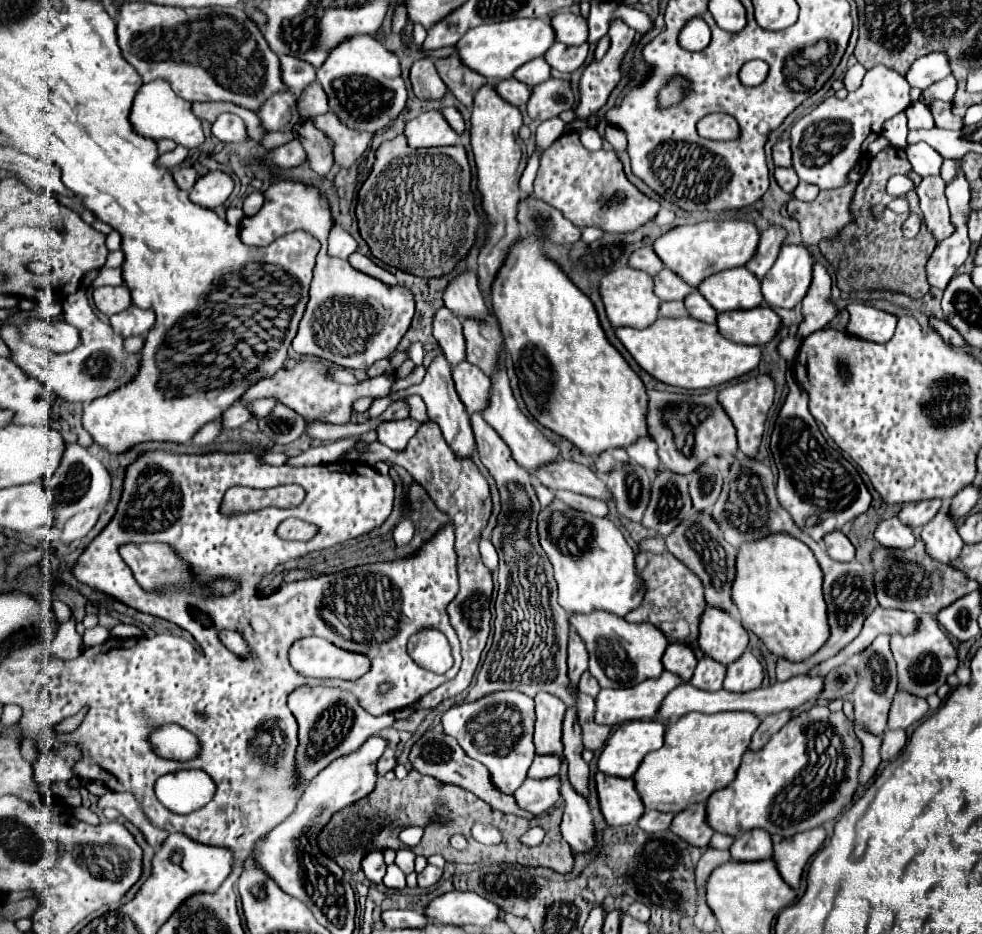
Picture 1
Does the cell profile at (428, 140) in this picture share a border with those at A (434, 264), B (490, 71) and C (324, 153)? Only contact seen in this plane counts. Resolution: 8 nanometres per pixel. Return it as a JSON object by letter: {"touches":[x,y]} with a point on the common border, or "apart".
{"A":{"touches":[427,147]},"B":"apart","C":"apart"}

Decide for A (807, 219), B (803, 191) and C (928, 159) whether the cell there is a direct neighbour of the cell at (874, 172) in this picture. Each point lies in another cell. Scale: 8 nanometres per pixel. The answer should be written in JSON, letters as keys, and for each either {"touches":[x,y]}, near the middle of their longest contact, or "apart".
{"A":{"touches":[848,223]},"B":"apart","C":{"touches":[916,172]}}

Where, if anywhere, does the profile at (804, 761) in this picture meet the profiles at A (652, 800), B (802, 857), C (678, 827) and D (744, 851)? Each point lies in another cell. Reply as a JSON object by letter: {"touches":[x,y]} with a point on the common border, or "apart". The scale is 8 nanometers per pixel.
{"A":{"touches":[735,776]},"B":{"touches":[803,831]},"C":{"touches":[705,819]},"D":{"touches":[754,828]}}

